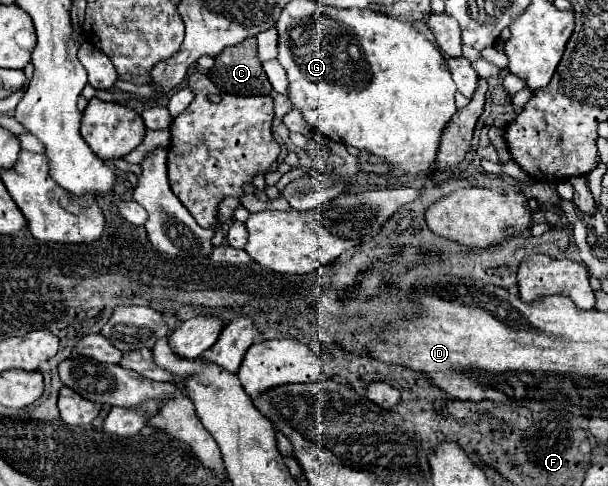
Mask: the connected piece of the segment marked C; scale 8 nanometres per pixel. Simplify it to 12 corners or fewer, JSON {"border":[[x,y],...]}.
{"border":[[246,38],[216,56],[208,78],[226,94],[272,86]]}

